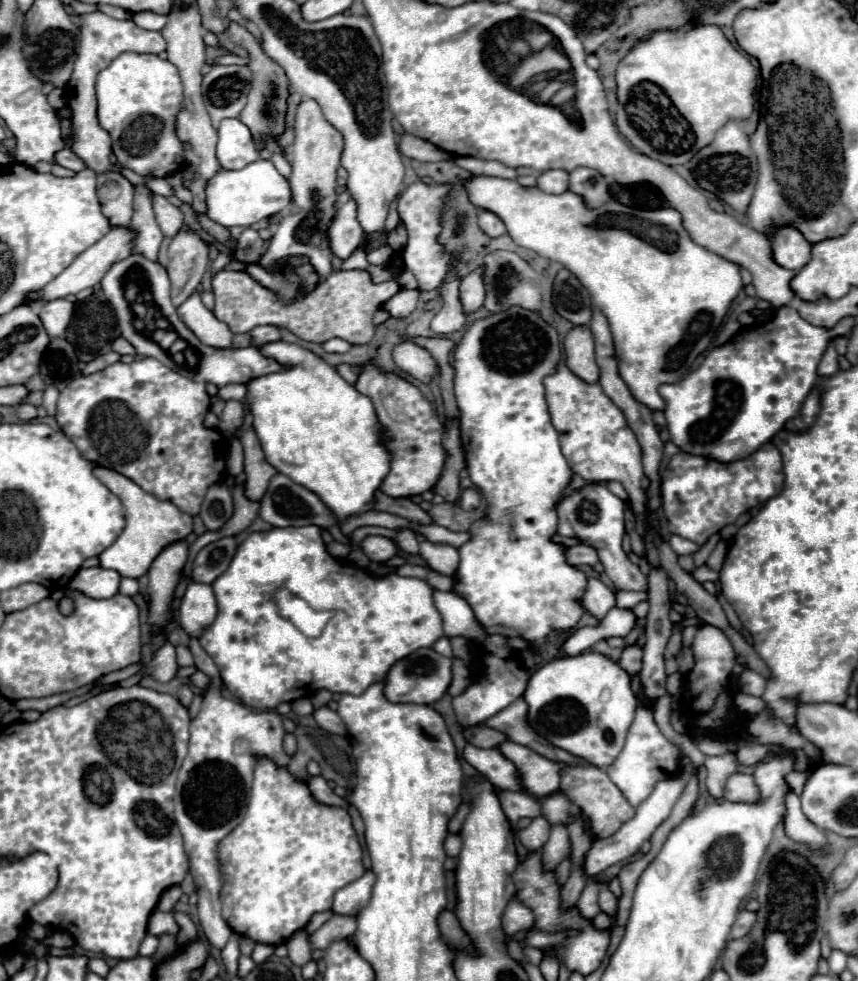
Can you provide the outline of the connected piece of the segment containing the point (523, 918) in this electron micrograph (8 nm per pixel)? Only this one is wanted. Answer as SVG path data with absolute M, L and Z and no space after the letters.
M512 899L502 915L502 929L506 935L514 935L518 931L530 931L530 923L534 923L534 915L520 901Z

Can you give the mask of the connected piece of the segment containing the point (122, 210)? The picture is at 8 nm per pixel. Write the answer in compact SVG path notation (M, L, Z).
M106 171L98 175L98 199L110 225L130 227L132 193L134 185L122 173Z

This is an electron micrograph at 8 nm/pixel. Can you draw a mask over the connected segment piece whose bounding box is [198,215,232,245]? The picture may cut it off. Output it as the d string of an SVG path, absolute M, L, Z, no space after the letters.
M198 215L198 221L200 221L200 225L204 227L204 231L212 237L212 239L216 239L218 243L228 243L230 239L232 239L232 235L230 235L230 229L226 229L224 225L218 225L218 223L214 223L214 221L210 221L208 217L204 217L204 215Z

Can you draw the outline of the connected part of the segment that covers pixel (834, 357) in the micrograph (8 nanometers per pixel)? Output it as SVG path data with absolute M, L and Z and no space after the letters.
M830 343L830 347L826 349L826 353L824 353L824 357L822 357L822 361L818 365L818 375L824 375L824 377L834 375L838 369L840 369L838 353L834 349L834 343Z

